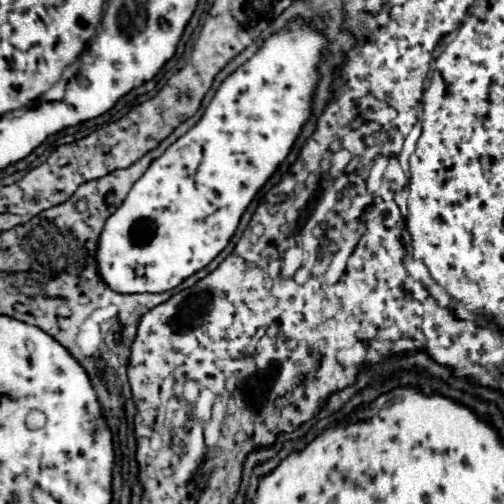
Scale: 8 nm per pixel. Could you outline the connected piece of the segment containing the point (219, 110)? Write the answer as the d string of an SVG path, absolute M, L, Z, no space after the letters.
M297 19L291 25L287 25L285 31L279 31L273 37L269 37L263 43L263 47L245 65L241 65L233 75L229 75L221 83L221 87L217 89L213 101L205 109L205 113L199 119L199 123L193 129L189 129L183 137L179 137L159 159L155 159L149 165L149 169L143 173L143 177L131 187L131 191L125 197L125 201L121 203L121 207L107 219L107 223L105 223L105 227L103 227L101 235L99 235L97 251L95 251L97 273L101 275L101 279L103 279L105 285L109 285L117 293L163 293L163 291L169 291L169 289L177 287L181 281L185 281L187 277L191 277L199 269L203 269L209 261L213 261L227 247L229 239L233 237L233 233L235 233L235 229L239 225L239 219L241 219L243 211L247 209L247 205L251 203L251 199L257 195L257 191L265 185L265 181L275 173L277 165L287 157L287 153L293 147L293 143L295 143L301 127L309 119L309 113L311 113L311 97L313 97L315 87L319 83L317 65L319 65L321 51L325 49L325 45L327 45L327 39L319 31L313 31L313 29L305 27L305 21L303 19Z

